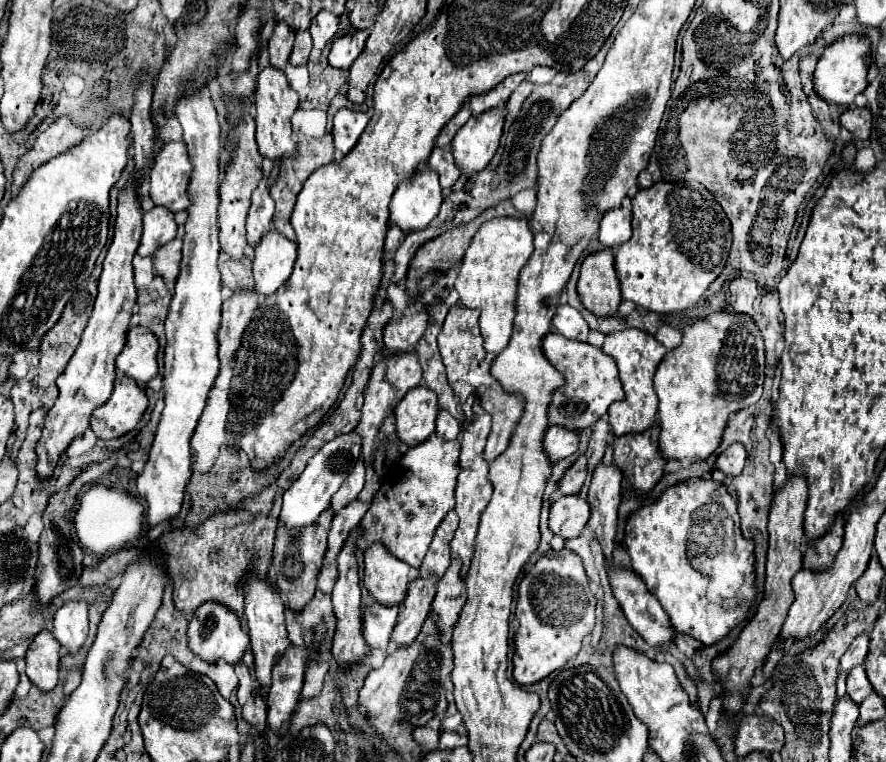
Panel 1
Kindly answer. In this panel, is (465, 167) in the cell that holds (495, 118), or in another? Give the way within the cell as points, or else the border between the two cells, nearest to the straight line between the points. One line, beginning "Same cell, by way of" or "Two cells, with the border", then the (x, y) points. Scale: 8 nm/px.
Same cell, by way of (481, 125)

